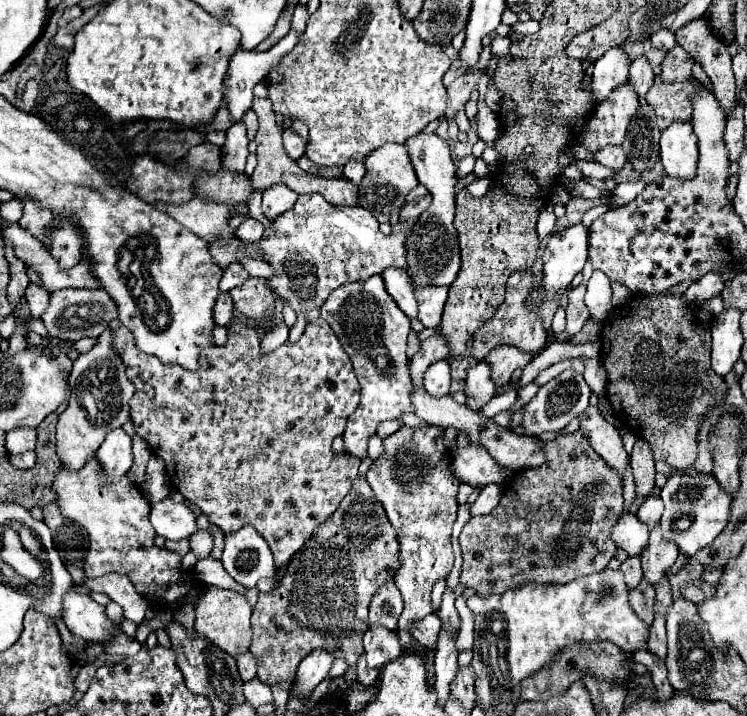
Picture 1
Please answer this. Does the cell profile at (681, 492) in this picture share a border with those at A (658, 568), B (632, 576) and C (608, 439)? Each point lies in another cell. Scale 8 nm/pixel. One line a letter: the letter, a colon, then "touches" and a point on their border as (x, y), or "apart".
A: touches (668, 540)
B: apart
C: apart

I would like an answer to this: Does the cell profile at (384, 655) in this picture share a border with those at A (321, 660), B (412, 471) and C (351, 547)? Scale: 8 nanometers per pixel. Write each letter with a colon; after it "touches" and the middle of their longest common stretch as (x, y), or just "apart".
A: apart
B: touches (400, 640)
C: touches (362, 639)

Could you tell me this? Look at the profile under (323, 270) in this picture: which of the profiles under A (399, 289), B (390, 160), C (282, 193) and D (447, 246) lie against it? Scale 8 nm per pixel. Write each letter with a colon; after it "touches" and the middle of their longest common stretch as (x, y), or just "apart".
A: touches (393, 266)
B: touches (364, 207)
C: touches (286, 210)
D: touches (406, 248)

